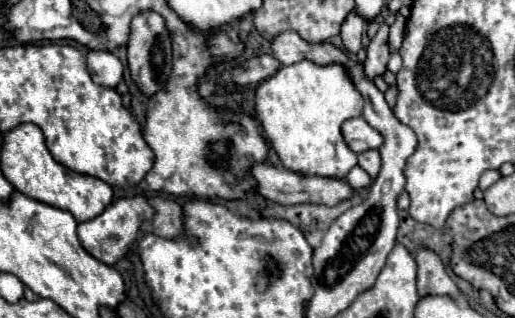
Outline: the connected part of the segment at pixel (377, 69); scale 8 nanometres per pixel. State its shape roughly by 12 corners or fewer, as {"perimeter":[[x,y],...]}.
{"perimeter":[[389,26],[367,46],[365,74],[383,76],[389,60]]}

